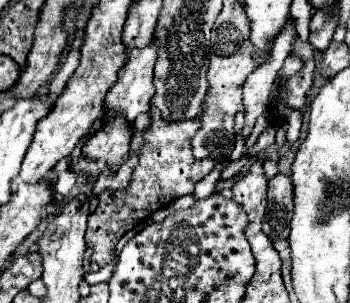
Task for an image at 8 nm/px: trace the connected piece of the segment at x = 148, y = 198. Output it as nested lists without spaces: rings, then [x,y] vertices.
[[[151,106],[151,124],[149,130],[143,130],[143,144],[137,152],[139,164],[133,170],[129,186],[125,190],[111,190],[111,192],[103,190],[99,194],[97,210],[89,216],[85,242],[93,250],[91,262],[107,264],[109,260],[113,260],[115,244],[125,232],[133,230],[137,224],[147,220],[153,212],[171,204],[179,196],[191,194],[193,186],[213,170],[215,166],[213,160],[195,160],[191,154],[189,140],[195,130],[197,124],[193,124],[193,120],[183,120],[181,124],[163,126],[161,112],[157,112],[157,106]]]

